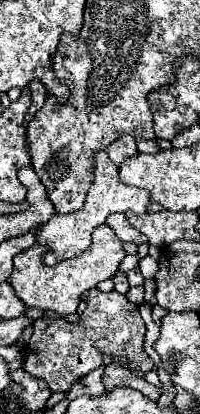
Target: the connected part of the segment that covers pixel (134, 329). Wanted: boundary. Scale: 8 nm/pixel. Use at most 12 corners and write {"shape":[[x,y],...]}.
{"shape":[[92,289],[78,323],[40,317],[24,369],[68,393],[104,355],[154,369],[138,305]]}

